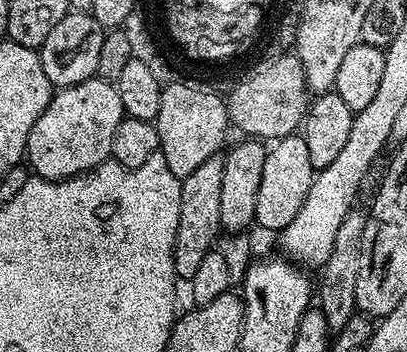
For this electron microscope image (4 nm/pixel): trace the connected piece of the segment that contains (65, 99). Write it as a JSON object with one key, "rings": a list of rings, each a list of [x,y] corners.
{"rings":[[[101,77],[56,89],[46,111],[38,115],[38,123],[30,131],[26,161],[31,172],[47,181],[64,181],[98,167],[111,158],[114,131],[118,131],[118,123],[125,116],[115,84]]]}

